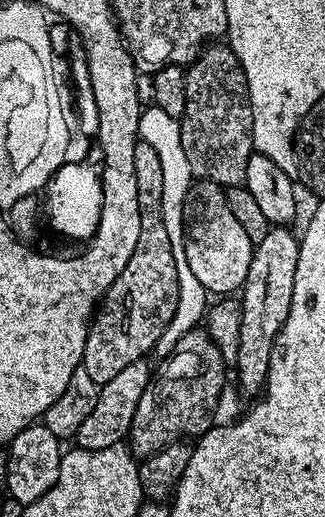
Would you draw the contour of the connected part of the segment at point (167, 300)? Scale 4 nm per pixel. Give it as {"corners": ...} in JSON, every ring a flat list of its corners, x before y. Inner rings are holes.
{"corners":[[137,140,134,147,134,180,138,190,140,216,138,243,134,246,134,255,130,255,130,263,122,267,122,275,118,275,118,279,114,279,112,286,104,292,86,335,82,367,98,387,114,379,114,375,118,375,118,371,123,371,125,367,130,367,130,363,147,358,149,356,147,353,159,346,160,337,166,331,170,319,174,319,174,311,178,303,178,267,174,263,174,257,178,253,170,235,166,235,165,220,162,215,162,167,154,147,141,140]]}

